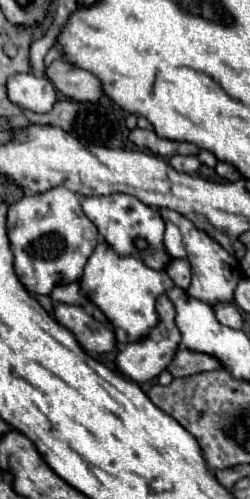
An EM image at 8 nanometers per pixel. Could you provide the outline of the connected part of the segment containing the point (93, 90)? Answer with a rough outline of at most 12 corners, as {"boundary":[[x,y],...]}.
{"boundary":[[53,61],[45,75],[73,101],[97,101],[101,83],[85,69]]}

